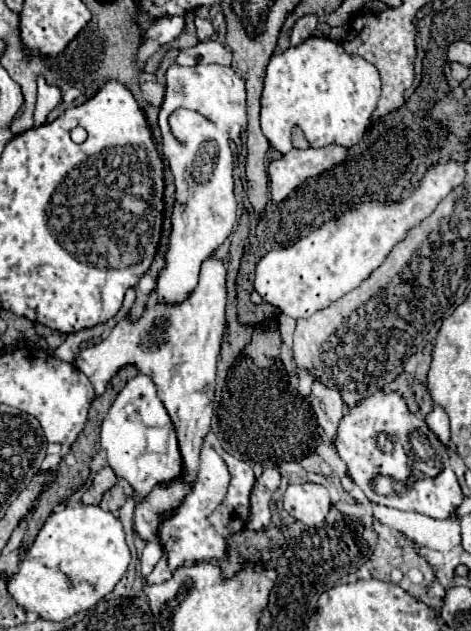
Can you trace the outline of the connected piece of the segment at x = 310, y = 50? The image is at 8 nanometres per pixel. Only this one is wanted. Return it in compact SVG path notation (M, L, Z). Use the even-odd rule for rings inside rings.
M311 37L303 45L273 55L261 97L261 129L279 151L292 149L292 127L299 125L311 147L331 143L353 147L361 141L381 93L379 71L365 59L345 53L339 43Z

